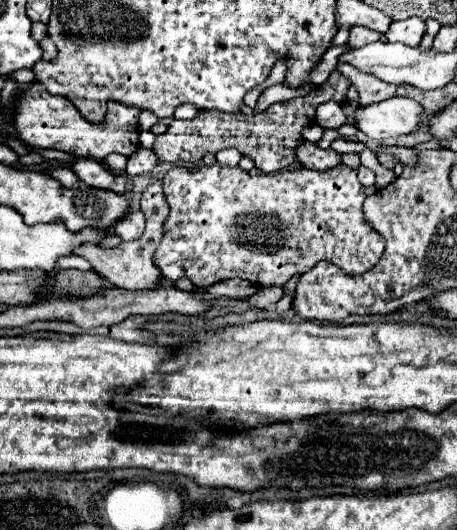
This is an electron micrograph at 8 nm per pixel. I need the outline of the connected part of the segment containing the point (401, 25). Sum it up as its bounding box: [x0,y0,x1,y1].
[384,18,424,46]

